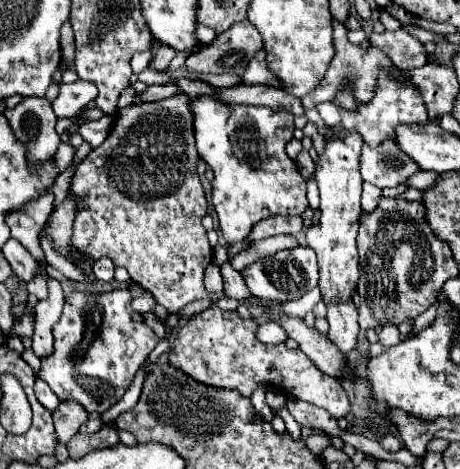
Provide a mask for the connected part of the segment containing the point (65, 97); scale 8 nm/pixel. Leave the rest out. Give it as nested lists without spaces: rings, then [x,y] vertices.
[[[75,81],[71,85],[61,85],[59,97],[53,101],[53,111],[57,117],[75,119],[77,113],[97,97],[97,87],[89,81]]]

